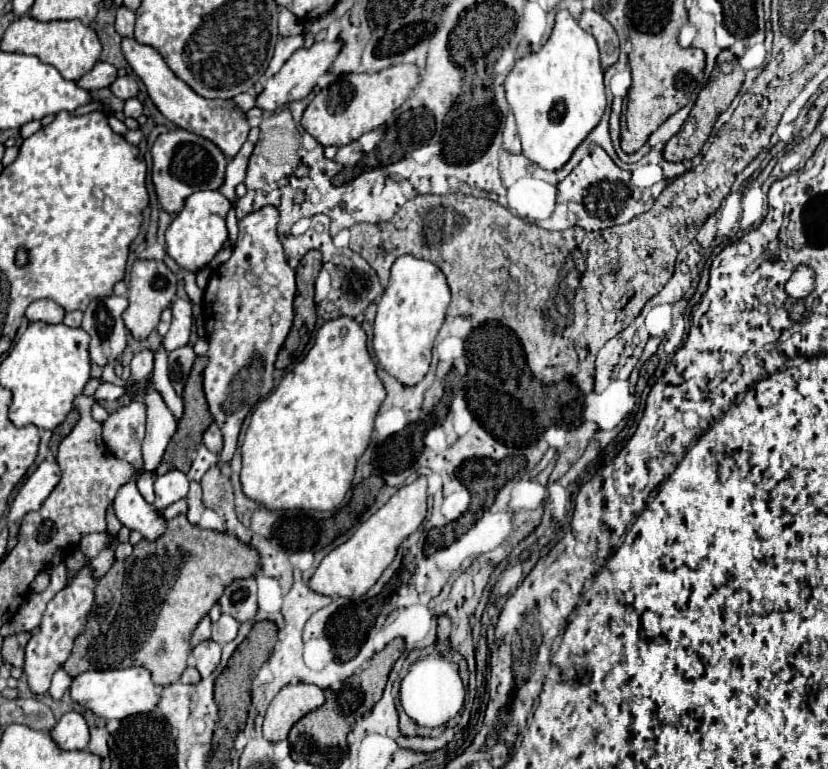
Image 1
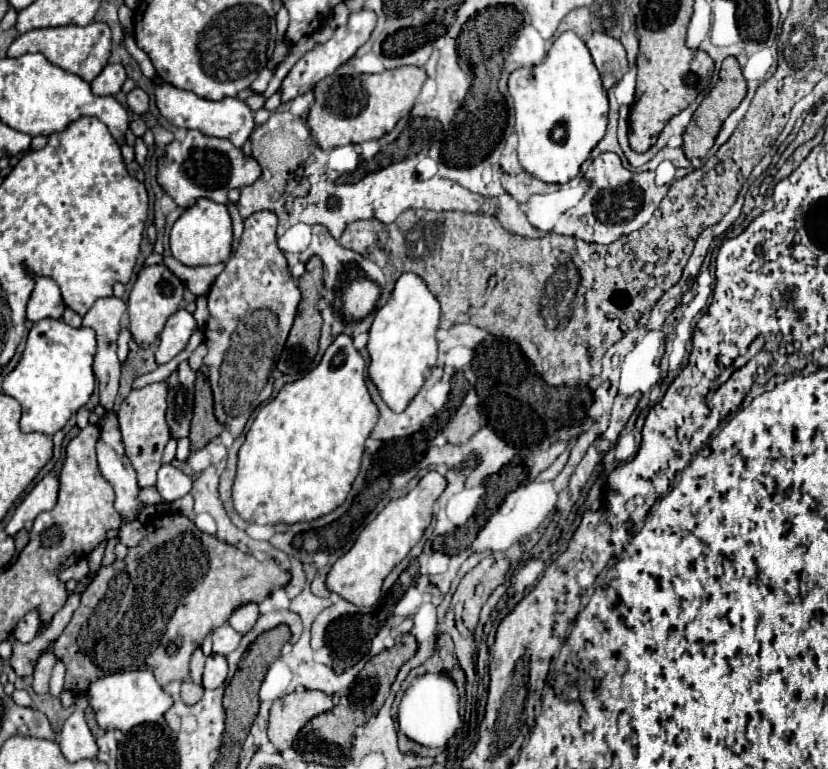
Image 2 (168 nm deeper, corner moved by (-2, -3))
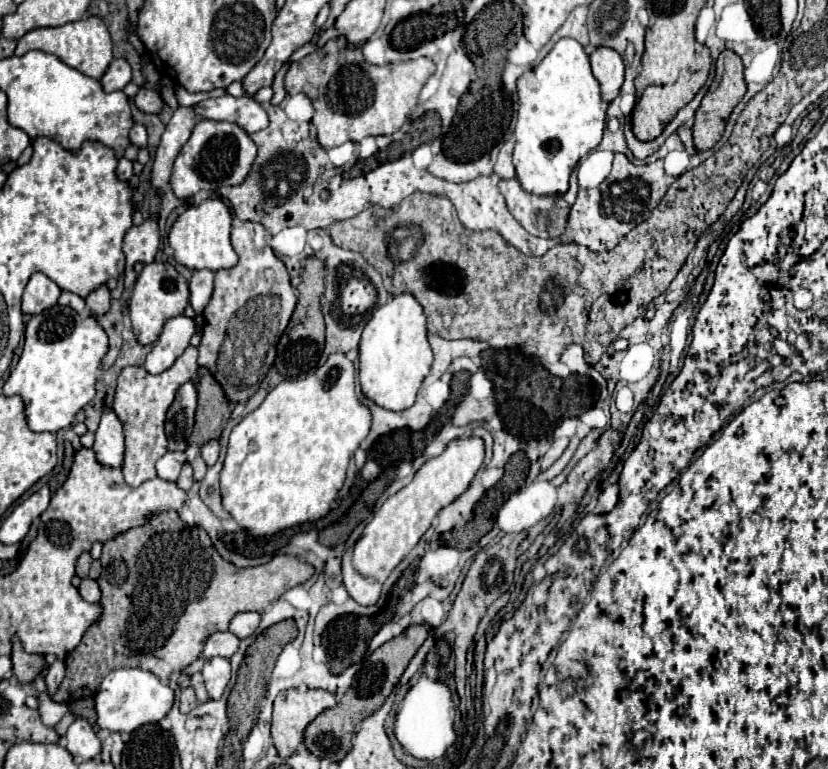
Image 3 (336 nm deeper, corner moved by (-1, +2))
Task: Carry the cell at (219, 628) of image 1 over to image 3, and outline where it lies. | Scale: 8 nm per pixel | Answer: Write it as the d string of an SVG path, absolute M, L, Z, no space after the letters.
M216 632L206 640L204 646L204 658L214 658L214 656L222 656L222 658L230 658L232 654L236 654L240 640L232 634L232 632Z

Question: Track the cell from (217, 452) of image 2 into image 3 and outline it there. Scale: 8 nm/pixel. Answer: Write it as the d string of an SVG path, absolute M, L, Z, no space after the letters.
M210 440L208 444L202 446L202 458L208 466L212 466L216 460L218 460L218 454L220 454L220 444L218 440Z

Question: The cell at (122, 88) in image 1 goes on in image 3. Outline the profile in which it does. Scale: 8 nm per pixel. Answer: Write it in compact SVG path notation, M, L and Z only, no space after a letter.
M140 88L138 96L134 98L134 104L142 110L142 112L148 112L148 114L160 114L162 112L162 98L156 90L152 88Z

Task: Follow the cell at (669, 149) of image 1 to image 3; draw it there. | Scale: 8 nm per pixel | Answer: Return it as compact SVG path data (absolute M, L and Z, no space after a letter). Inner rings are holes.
M724 50L718 56L718 60L716 60L716 78L714 78L712 86L708 88L706 96L702 98L702 104L696 110L696 118L694 118L694 126L692 126L696 150L710 150L722 138L722 132L724 132L728 116L732 114L734 106L746 94L746 82L744 82L742 72L744 72L744 64L742 64L742 60L740 60L740 56L736 52ZM720 122L722 122L722 132L720 132Z

